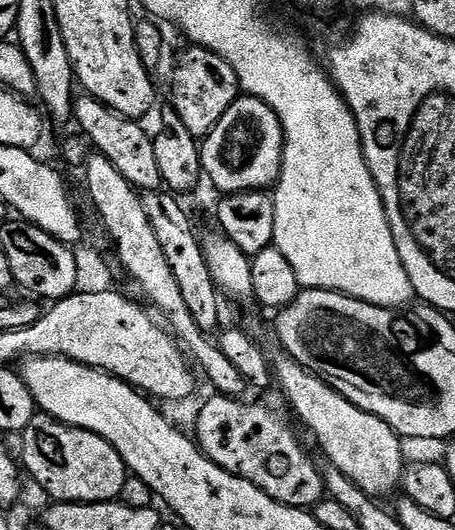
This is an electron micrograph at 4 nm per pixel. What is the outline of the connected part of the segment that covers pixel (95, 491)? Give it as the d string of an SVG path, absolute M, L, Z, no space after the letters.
M44 414L34 416L20 437L19 460L24 471L28 475L30 472L32 483L43 486L45 493L54 501L107 504L120 497L127 469L120 454L103 438L82 428L61 424Z

